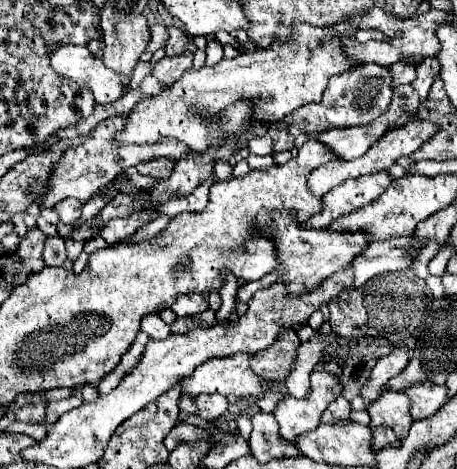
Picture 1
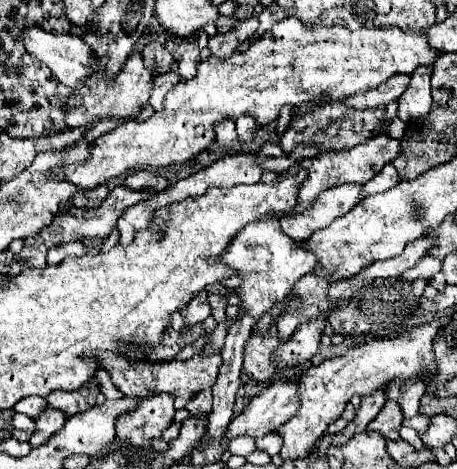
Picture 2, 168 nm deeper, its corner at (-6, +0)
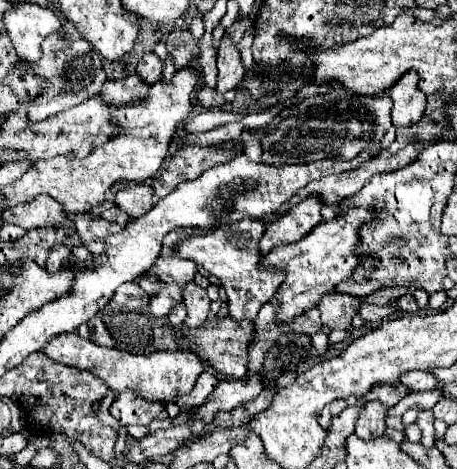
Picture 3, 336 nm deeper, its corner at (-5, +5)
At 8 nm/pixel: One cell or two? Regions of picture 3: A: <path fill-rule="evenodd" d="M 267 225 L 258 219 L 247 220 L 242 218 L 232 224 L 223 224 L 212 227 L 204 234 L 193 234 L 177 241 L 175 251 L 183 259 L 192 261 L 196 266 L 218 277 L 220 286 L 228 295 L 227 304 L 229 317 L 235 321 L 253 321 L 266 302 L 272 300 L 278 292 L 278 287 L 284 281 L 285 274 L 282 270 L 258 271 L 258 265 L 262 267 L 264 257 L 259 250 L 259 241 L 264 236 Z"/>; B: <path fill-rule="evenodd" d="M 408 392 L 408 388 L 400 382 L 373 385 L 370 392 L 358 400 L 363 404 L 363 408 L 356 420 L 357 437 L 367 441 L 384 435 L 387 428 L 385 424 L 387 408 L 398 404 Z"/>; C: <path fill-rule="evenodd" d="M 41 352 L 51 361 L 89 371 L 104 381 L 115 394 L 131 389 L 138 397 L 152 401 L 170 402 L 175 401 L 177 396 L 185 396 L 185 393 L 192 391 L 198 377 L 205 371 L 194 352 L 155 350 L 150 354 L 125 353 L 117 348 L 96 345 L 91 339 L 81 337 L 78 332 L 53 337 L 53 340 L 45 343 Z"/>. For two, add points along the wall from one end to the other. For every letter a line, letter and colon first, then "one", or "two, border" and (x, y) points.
A: one
B: two, border (363, 404), (368, 400), (376, 399), (387, 407)
C: one

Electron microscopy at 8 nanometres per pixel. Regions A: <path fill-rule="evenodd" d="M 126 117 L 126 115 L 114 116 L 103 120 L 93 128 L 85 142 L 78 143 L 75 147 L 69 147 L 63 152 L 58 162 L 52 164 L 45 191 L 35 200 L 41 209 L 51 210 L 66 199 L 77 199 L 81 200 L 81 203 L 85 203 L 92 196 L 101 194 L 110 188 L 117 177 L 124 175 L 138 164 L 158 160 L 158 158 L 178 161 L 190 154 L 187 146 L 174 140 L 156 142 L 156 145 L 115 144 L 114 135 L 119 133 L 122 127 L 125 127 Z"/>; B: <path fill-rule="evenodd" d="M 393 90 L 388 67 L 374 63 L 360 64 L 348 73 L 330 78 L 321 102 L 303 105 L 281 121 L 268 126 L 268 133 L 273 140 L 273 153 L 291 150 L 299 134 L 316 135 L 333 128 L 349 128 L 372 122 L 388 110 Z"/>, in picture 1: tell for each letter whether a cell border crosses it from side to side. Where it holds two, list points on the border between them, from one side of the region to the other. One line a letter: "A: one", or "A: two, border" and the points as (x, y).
A: one
B: one

